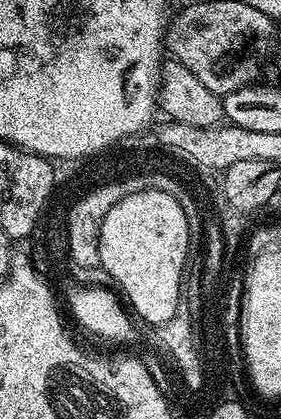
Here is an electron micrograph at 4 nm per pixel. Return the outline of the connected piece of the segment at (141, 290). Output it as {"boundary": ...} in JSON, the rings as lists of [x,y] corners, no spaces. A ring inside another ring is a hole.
{"boundary":[[[132,195],[126,203],[113,206],[111,213],[103,217],[103,229],[99,237],[99,266],[111,275],[120,294],[127,300],[132,314],[138,320],[141,318],[142,324],[147,325],[169,316],[169,299],[177,299],[177,245],[183,247],[183,239],[185,219],[177,219],[177,211],[165,195]]]}

